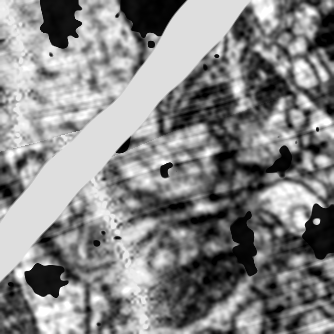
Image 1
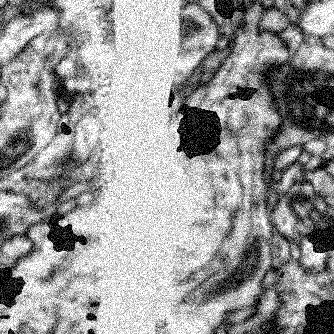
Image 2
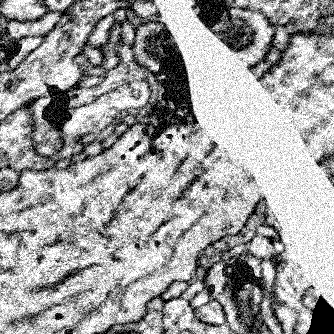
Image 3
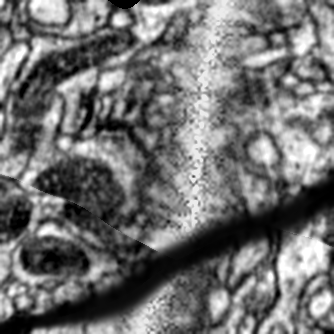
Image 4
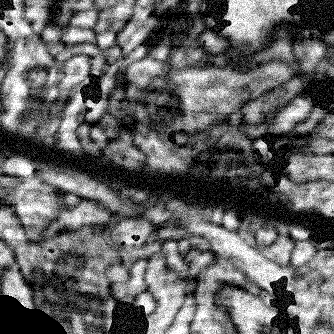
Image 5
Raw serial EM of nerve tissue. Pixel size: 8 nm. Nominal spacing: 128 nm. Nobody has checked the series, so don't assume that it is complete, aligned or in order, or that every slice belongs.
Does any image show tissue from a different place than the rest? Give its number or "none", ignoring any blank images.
none

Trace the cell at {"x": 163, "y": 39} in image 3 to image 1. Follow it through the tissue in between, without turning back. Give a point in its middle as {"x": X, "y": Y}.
{"x": 288, "y": 201}

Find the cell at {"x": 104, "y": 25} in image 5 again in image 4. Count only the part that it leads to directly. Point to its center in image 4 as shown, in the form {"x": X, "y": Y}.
{"x": 249, "y": 326}

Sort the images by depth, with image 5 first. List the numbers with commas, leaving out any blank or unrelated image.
5, 4, 1, 2, 3

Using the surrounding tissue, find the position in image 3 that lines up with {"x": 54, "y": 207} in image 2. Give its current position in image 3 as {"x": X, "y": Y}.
{"x": 54, "y": 161}

